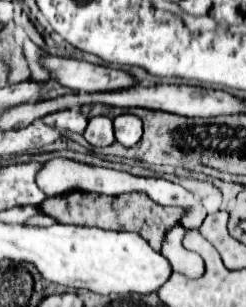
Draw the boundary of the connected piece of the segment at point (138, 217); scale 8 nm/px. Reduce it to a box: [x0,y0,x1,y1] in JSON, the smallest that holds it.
[39,191,185,251]

